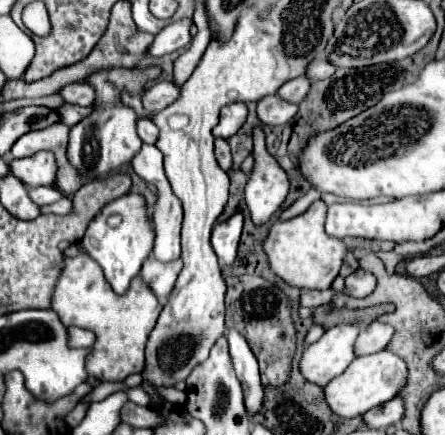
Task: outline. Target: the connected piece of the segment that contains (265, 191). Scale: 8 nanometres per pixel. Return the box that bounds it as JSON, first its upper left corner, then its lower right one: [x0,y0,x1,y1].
[245,126,289,226]

